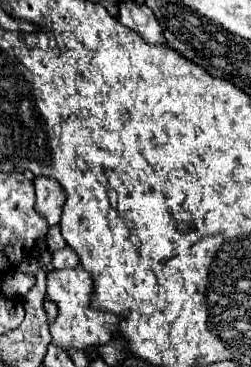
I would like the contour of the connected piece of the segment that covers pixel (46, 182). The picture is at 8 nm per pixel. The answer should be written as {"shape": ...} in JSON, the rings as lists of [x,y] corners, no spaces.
{"shape":[[[37,176],[33,180],[35,184],[35,210],[47,220],[49,228],[59,224],[61,218],[61,208],[65,202],[65,194],[63,190],[57,186],[57,182],[53,182],[53,178],[45,178],[45,176]]]}

